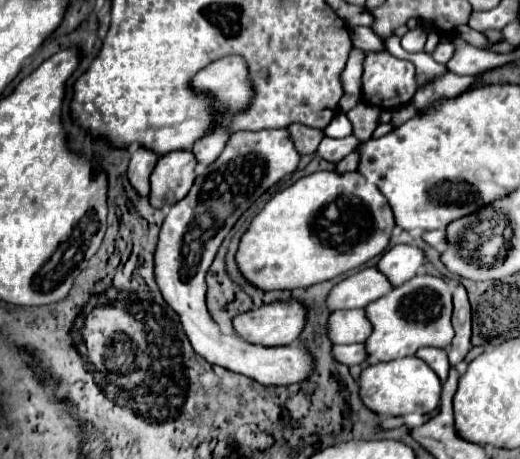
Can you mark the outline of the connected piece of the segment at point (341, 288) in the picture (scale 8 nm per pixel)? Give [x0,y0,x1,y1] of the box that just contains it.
[327,268,393,312]

